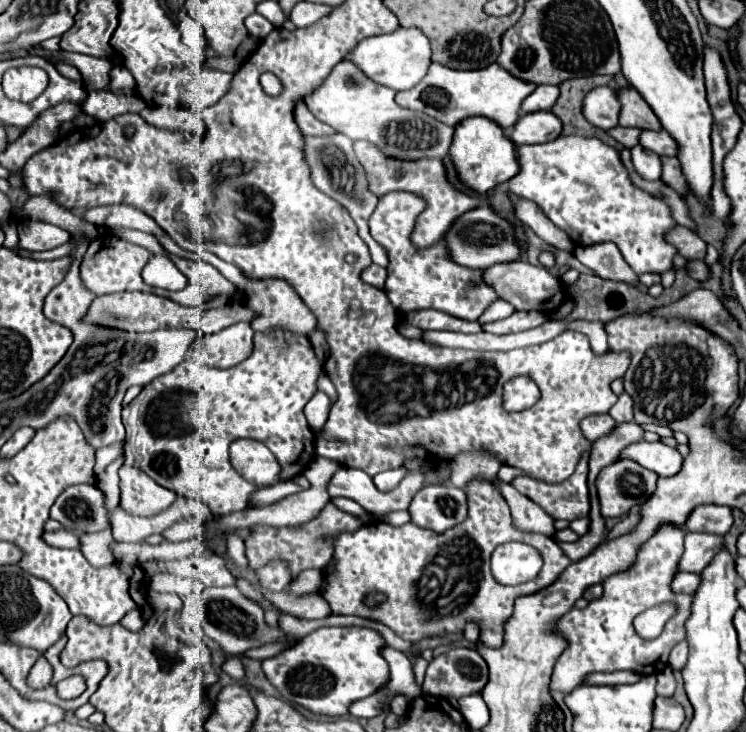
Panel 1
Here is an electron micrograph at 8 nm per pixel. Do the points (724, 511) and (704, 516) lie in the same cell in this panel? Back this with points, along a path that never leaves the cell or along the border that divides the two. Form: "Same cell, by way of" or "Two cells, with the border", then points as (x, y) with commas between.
Same cell, by way of (714, 513)

